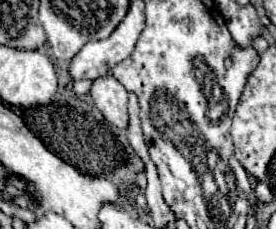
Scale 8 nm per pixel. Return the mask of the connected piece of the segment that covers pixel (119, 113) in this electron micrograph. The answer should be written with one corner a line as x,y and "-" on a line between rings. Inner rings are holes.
112,74
100,76
92,82
90,98
112,126
118,126
122,130
128,126
128,92

